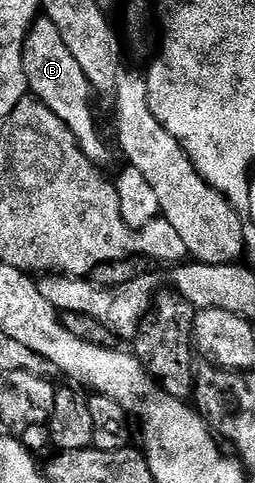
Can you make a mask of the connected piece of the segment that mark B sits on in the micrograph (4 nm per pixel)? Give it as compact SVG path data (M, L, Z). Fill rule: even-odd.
M38 16L29 28L29 34L23 43L23 71L27 75L29 93L51 107L51 111L55 111L55 115L59 115L59 119L67 123L92 161L104 162L105 141L97 134L97 121L93 118L95 94L89 88L87 75L83 75L83 67L79 67L79 62L75 55L71 55L67 43L63 43L59 27L55 27L49 17Z

